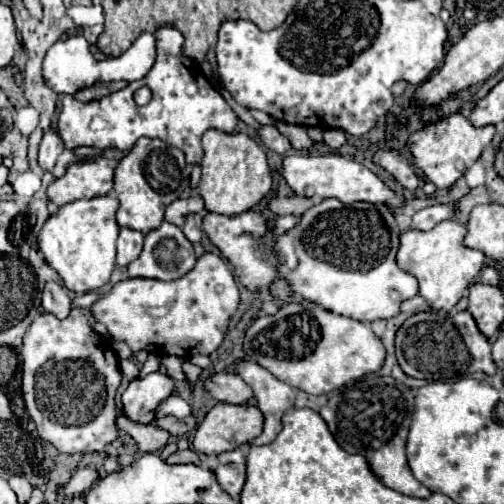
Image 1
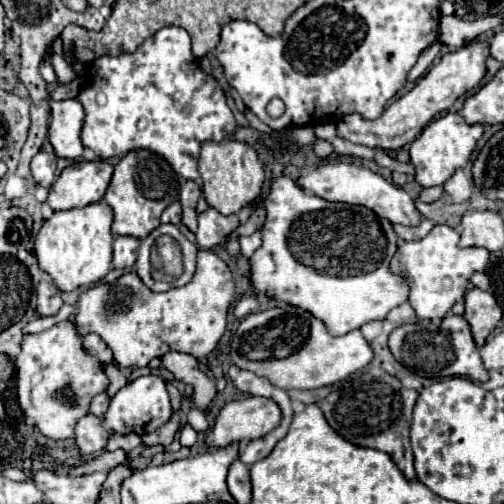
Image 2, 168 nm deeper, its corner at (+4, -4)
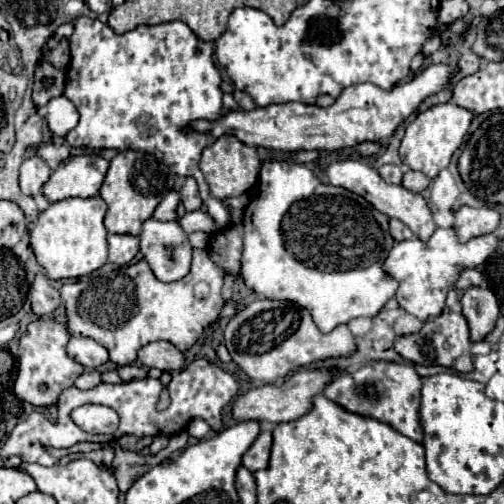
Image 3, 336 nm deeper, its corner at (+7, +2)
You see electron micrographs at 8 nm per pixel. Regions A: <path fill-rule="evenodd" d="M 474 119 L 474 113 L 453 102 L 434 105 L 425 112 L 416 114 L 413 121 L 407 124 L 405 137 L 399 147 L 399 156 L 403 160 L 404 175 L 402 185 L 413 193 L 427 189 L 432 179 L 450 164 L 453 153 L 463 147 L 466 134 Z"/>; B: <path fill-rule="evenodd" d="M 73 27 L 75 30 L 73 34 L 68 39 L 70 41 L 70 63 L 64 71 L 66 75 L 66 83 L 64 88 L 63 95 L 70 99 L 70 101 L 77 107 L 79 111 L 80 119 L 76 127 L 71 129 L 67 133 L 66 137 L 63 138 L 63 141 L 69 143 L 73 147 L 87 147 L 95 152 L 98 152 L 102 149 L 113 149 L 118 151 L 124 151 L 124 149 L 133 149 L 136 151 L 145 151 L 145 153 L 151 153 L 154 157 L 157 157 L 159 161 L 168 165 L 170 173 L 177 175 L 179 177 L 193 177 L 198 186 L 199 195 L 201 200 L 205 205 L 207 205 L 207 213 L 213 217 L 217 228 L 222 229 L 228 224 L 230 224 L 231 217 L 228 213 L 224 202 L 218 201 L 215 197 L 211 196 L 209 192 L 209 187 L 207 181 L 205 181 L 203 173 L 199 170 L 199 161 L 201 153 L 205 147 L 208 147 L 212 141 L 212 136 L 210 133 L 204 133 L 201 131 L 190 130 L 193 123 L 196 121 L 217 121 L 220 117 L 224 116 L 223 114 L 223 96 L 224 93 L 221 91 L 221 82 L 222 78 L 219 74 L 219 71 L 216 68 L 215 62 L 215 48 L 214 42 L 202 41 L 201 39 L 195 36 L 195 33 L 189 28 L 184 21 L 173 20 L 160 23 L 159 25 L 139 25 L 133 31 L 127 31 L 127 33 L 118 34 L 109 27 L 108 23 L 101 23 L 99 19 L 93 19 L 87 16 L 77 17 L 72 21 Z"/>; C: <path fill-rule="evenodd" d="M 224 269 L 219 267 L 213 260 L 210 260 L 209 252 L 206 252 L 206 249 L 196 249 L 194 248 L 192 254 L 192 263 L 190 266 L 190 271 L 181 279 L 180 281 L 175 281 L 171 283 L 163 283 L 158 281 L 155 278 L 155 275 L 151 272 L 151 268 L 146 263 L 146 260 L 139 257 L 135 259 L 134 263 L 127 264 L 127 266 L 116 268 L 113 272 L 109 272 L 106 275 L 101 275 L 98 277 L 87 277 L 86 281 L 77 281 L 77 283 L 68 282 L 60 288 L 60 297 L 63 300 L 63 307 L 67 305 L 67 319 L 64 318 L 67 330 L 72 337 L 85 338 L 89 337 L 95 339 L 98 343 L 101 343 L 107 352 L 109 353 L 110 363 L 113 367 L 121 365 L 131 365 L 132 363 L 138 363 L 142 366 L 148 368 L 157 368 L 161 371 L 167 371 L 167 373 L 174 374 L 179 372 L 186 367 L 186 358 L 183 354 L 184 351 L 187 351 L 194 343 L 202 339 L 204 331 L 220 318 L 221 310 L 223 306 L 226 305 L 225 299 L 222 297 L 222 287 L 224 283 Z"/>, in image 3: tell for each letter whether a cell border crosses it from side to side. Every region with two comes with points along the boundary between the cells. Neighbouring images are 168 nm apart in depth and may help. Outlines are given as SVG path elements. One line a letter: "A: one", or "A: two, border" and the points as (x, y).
A: two, border (404, 167), (418, 170), (431, 179)
B: one
C: two, border (182, 352), (168, 340), (154, 340), (147, 343), (138, 352), (137, 362)

